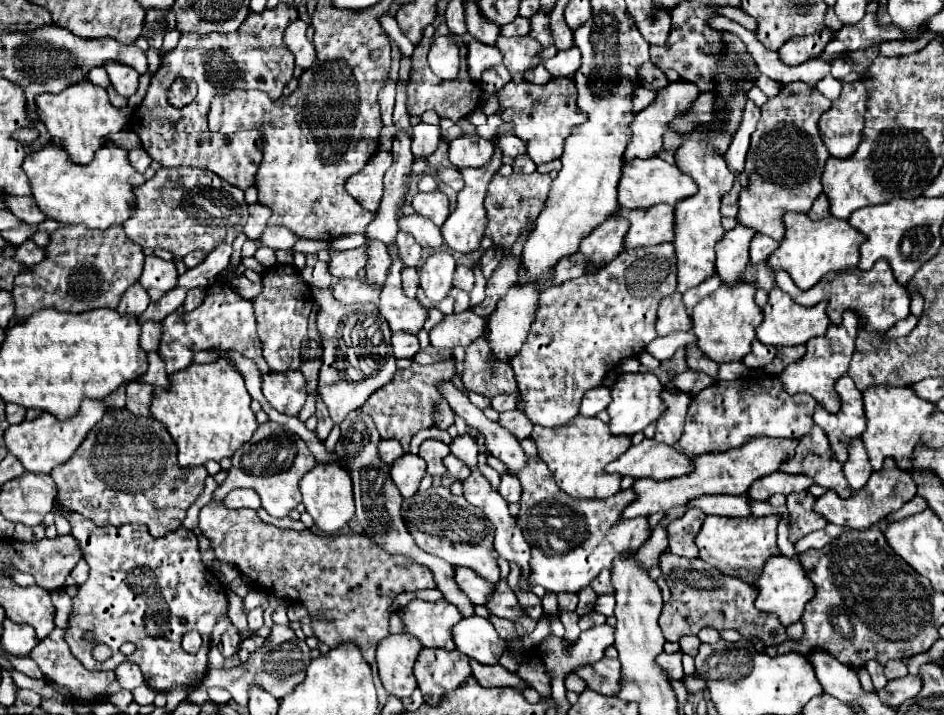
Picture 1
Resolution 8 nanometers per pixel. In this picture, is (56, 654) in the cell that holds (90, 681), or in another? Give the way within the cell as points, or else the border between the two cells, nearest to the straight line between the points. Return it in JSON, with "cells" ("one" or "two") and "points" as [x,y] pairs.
{"cells":"one","points":[[73,668]]}

